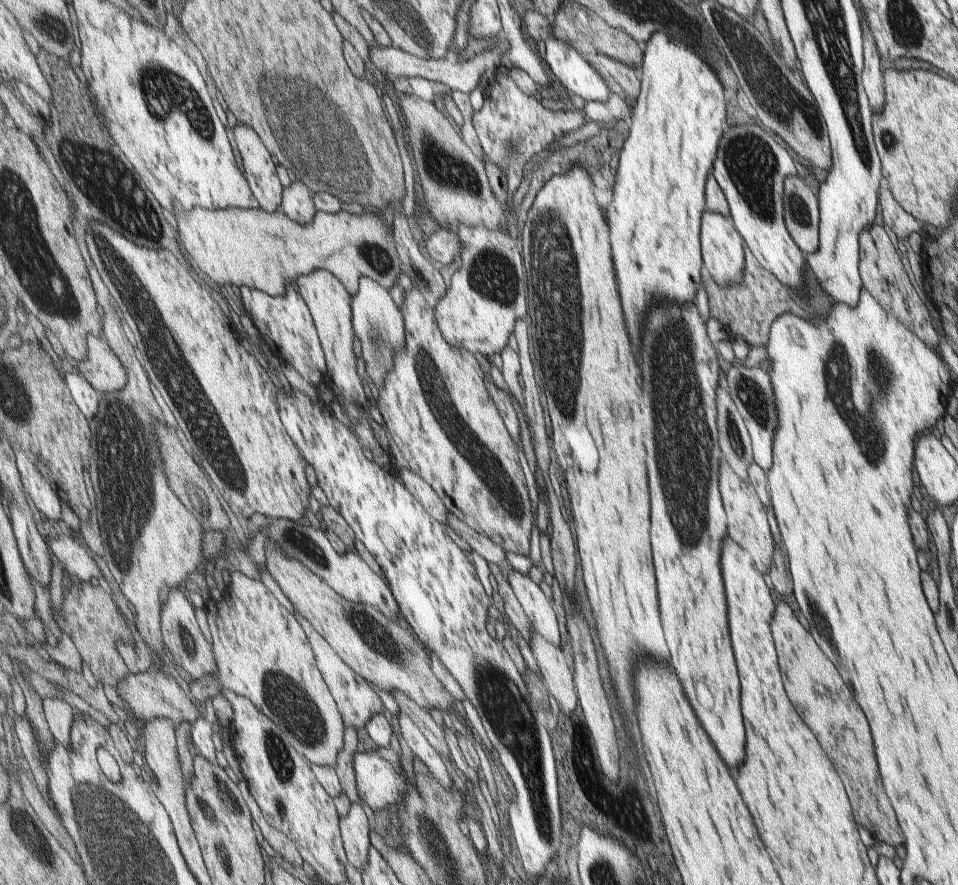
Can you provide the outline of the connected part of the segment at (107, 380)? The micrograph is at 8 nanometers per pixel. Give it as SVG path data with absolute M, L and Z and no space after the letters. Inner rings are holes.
M88 335L88 356L82 364L83 377L100 393L121 392L127 372L103 336Z

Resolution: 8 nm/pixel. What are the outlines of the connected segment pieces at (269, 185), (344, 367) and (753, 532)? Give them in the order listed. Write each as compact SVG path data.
M240 125L235 130L235 138L247 180L260 209L270 212L281 210L284 188L277 176L277 164L271 152L265 148L258 132L252 130L251 126Z
M325 269L315 270L311 274L299 277L296 282L299 293L306 299L310 307L314 322L328 365L328 377L333 380L351 380L357 376L357 356L355 356L355 332L353 332L353 311L351 310L351 294L343 286L343 282Z
M719 458L718 491L721 492L721 500L725 507L728 538L733 539L743 550L747 550L747 553L751 554L754 566L757 566L763 574L767 574L769 564L771 564L771 554L773 554L773 540L765 509L749 482L738 478L723 458Z

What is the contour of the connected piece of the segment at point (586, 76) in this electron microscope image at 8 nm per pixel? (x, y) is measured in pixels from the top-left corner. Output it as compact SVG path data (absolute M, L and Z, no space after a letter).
M552 34L545 38L545 61L549 69L562 85L570 92L585 101L595 100L606 103L613 95L607 82L583 58L581 52L573 48L573 44L563 42Z

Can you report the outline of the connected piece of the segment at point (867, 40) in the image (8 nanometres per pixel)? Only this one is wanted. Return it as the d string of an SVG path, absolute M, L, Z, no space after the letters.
M861 12L862 28L862 56L863 56L863 68L861 68L861 84L863 90L867 96L867 101L871 110L879 110L884 104L884 92L883 92L883 72L879 68L879 54L877 48L875 48L875 42L873 42L873 36L867 28L867 22L865 22L865 16Z

